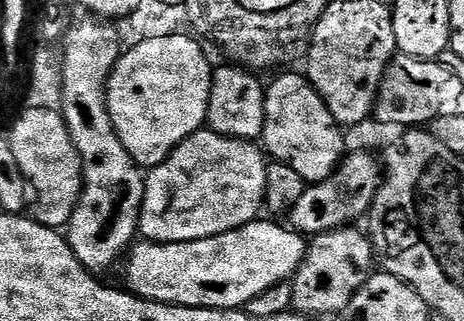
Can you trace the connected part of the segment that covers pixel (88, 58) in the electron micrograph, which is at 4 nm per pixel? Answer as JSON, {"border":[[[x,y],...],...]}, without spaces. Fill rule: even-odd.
{"border":[[[102,18],[86,19],[90,20],[78,20],[67,30],[66,37],[62,40],[62,54],[60,50],[62,74],[60,111],[62,121],[66,123],[68,134],[76,146],[82,163],[82,193],[64,235],[70,241],[70,249],[85,266],[86,271],[91,274],[103,274],[102,272],[108,271],[118,259],[118,263],[123,259],[124,253],[135,243],[139,235],[138,219],[142,216],[142,199],[146,182],[137,162],[128,154],[128,150],[124,150],[114,129],[110,112],[106,108],[106,81],[110,79],[111,72],[118,65],[118,58],[124,49],[118,41],[117,30],[113,23]]]}

